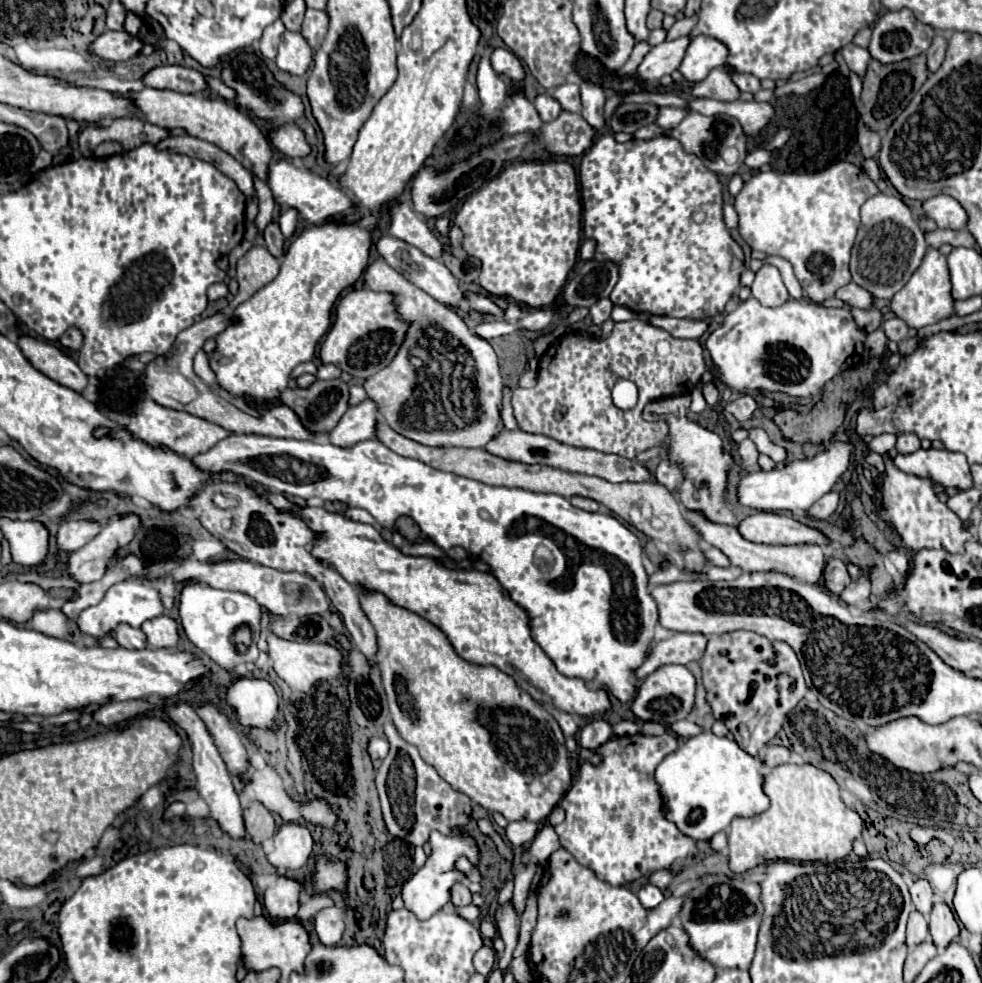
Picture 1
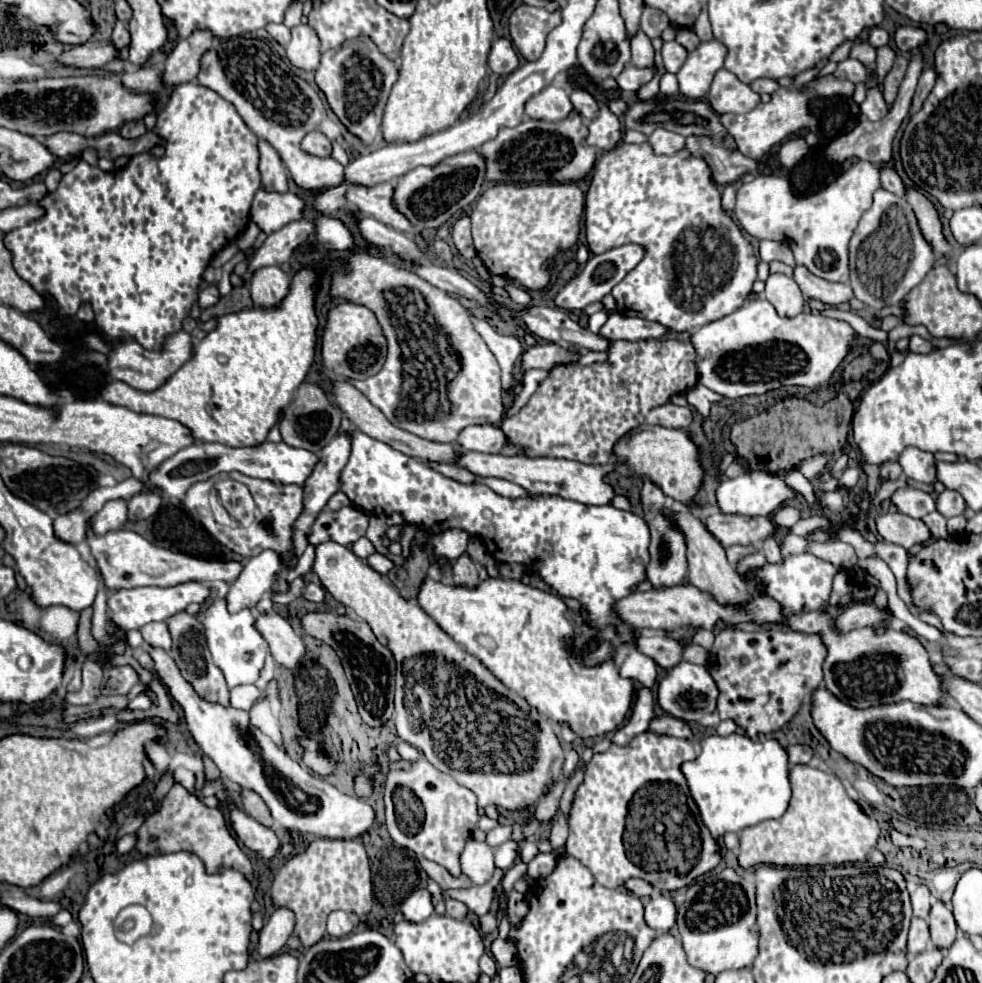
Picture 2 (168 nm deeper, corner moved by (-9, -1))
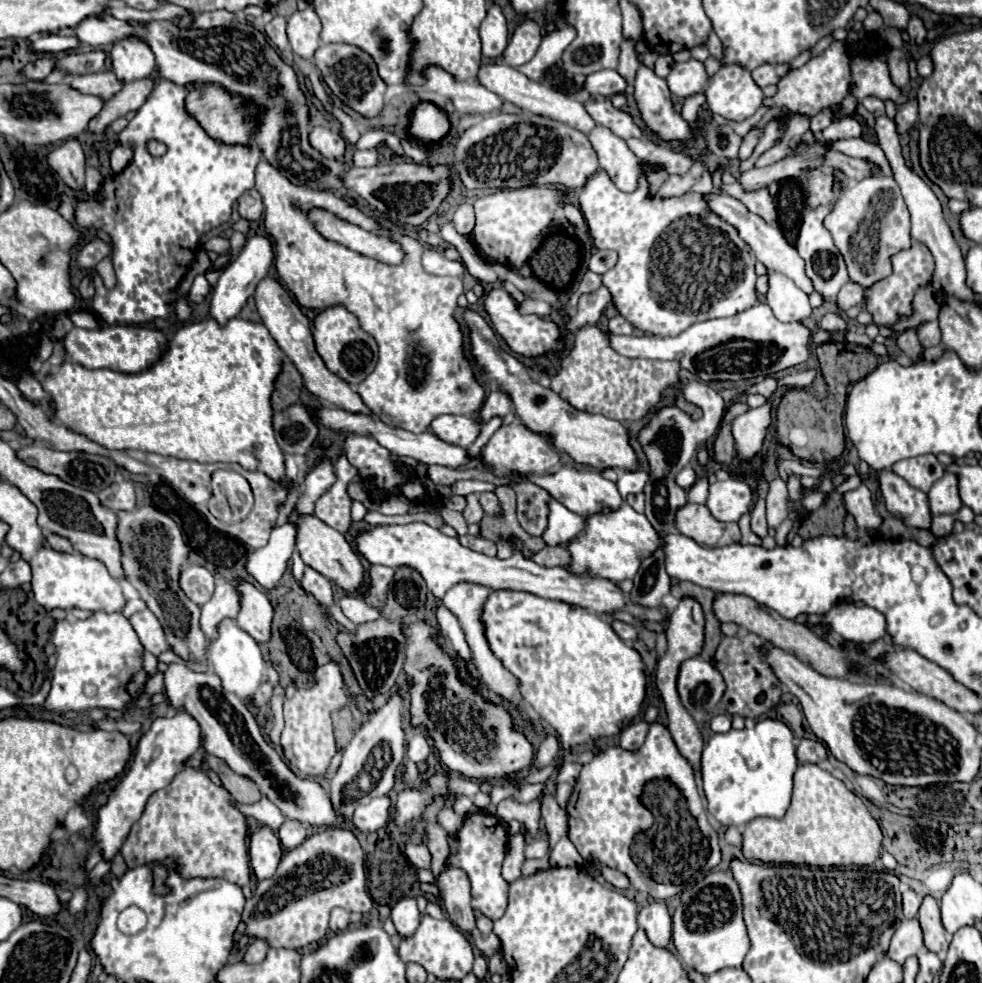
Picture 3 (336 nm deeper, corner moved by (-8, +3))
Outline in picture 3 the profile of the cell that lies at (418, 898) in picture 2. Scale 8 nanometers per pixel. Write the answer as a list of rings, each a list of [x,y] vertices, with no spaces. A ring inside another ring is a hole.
[[[400,899],[392,907],[392,921],[398,931],[398,937],[410,937],[416,933],[420,925],[420,911],[416,907],[416,899]]]

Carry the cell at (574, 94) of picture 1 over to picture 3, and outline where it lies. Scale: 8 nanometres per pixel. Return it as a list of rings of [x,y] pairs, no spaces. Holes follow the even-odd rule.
[[[592,99],[592,101],[584,103],[584,107],[598,125],[608,127],[614,135],[618,135],[622,139],[630,139],[630,137],[640,139],[640,137],[644,137],[642,129],[632,121],[632,117],[626,111],[616,109],[610,103],[610,99]]]

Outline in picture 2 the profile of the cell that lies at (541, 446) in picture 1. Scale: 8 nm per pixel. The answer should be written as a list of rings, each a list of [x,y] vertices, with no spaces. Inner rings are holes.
[[[473,425],[465,427],[457,439],[467,451],[479,451],[479,453],[499,453],[507,457],[525,455],[523,447],[517,443],[511,443],[505,433],[499,427],[493,425]]]

